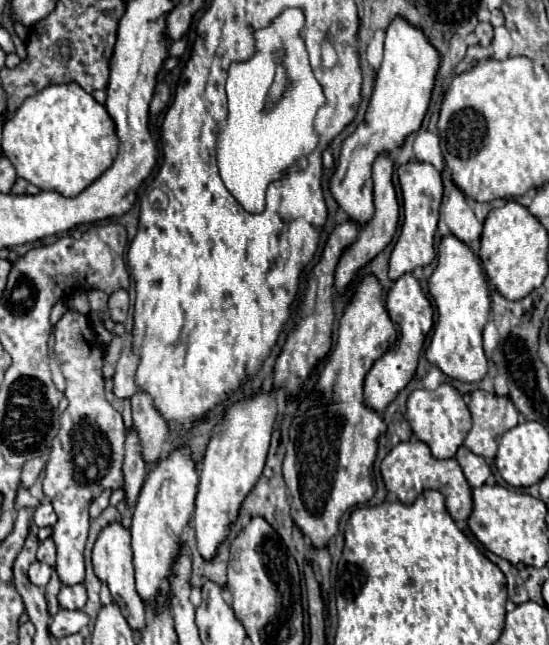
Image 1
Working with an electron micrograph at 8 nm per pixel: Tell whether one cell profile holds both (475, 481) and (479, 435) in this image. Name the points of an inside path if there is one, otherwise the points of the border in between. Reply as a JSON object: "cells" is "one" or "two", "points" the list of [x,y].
{"cells":"two","points":[[463,444],[464,447],[472,451],[472,453],[480,455],[480,457],[484,457],[484,459],[487,460],[487,462],[492,463]]}

